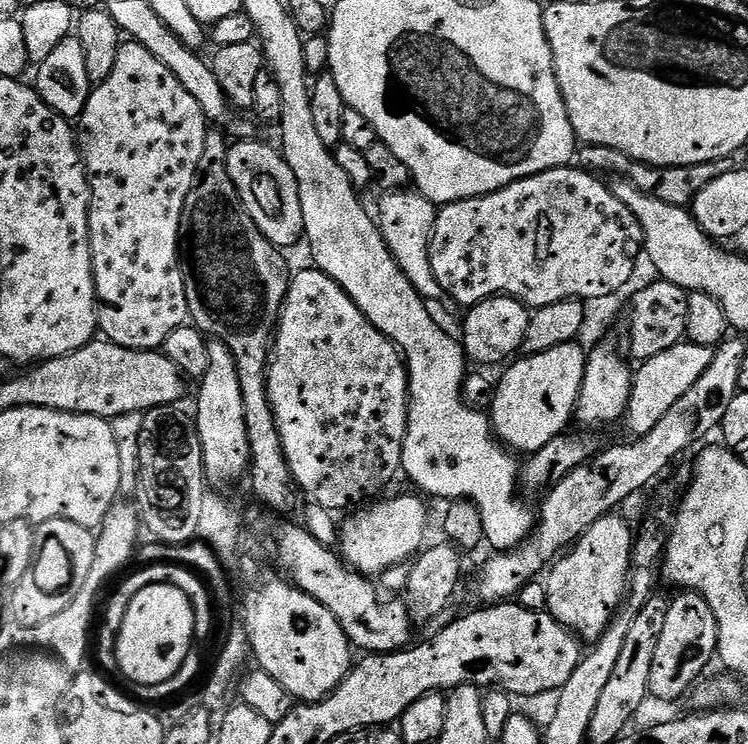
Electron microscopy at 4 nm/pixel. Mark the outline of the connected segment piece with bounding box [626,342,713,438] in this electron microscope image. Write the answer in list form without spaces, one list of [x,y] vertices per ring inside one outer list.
[[[681,342],[670,346],[670,350],[662,350],[662,354],[654,354],[654,358],[643,361],[635,369],[626,413],[626,425],[633,432],[633,437],[650,434],[650,430],[662,422],[662,414],[666,414],[666,410],[670,410],[670,406],[674,406],[674,402],[678,402],[678,398],[682,398],[682,394],[686,394],[686,390],[690,390],[690,386],[702,378],[702,374],[706,374],[712,353],[713,349],[706,346]]]

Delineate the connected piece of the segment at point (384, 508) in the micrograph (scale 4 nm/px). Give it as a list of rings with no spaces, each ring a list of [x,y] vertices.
[[[419,495],[416,496],[396,496],[393,500],[381,499],[376,502],[381,504],[373,503],[368,506],[373,508],[365,507],[363,510],[353,511],[353,516],[345,524],[343,521],[338,548],[343,559],[355,571],[361,574],[387,572],[389,568],[411,561],[425,547],[424,527],[428,524],[428,512],[424,509],[425,501]]]

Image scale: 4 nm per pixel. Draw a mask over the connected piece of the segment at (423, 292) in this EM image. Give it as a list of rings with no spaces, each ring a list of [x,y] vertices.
[[[401,190],[389,192],[383,197],[385,200],[380,204],[380,216],[378,212],[378,223],[380,233],[402,274],[410,278],[410,286],[418,290],[423,300],[435,302],[445,299],[442,286],[438,286],[438,278],[434,278],[434,270],[430,266],[430,254],[428,253],[428,241],[432,238],[432,227],[436,221],[438,205],[430,202],[422,193],[415,190]]]

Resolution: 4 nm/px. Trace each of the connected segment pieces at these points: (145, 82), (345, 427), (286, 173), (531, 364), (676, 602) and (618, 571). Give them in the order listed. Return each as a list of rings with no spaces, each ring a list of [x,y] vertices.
[[[124,42],[114,61],[114,70],[110,70],[110,78],[89,91],[75,134],[92,195],[88,225],[99,331],[111,344],[130,350],[163,349],[166,338],[190,320],[180,262],[180,223],[186,194],[190,194],[190,186],[194,186],[202,146],[206,146],[210,134],[210,122],[202,114],[202,106],[182,87],[182,82],[178,82],[146,46]]]
[[[308,266],[305,272],[300,272],[291,277],[288,293],[280,311],[280,323],[276,325],[276,339],[272,341],[268,357],[268,397],[274,410],[274,418],[278,422],[278,434],[282,438],[282,450],[288,459],[292,471],[292,479],[299,491],[308,495],[307,499],[313,504],[340,514],[343,508],[351,509],[353,506],[363,505],[373,498],[379,497],[384,487],[402,472],[402,450],[408,429],[408,367],[400,355],[396,345],[391,344],[384,335],[354,306],[354,302],[325,272]]]
[[[259,138],[236,140],[228,150],[228,169],[250,218],[254,218],[254,226],[262,230],[264,237],[281,250],[289,250],[301,243],[304,234],[302,202],[298,198],[294,170],[290,170],[284,160],[283,151],[263,144]]]
[[[573,342],[554,346],[554,350],[524,356],[512,362],[517,364],[509,363],[503,369],[504,377],[496,384],[490,419],[500,443],[513,453],[537,452],[546,446],[546,442],[554,442],[554,438],[569,431],[576,414],[578,394],[582,390],[582,378],[586,374],[588,361],[585,349],[580,349],[578,345]]]
[[[681,591],[680,596],[672,596],[666,609],[666,623],[662,625],[662,634],[658,637],[658,646],[654,650],[654,666],[650,666],[649,693],[660,700],[676,700],[679,696],[687,697],[697,687],[700,675],[708,668],[712,659],[717,659],[722,637],[718,630],[718,618],[714,618],[714,610],[710,610],[710,602],[696,592]]]
[[[620,514],[598,518],[598,522],[594,522],[594,526],[590,526],[590,530],[586,530],[586,534],[582,534],[580,539],[547,569],[546,579],[543,581],[546,586],[548,613],[560,624],[571,628],[584,642],[595,642],[602,638],[614,613],[624,603],[628,594],[634,528],[632,532],[631,526],[616,515]]]

